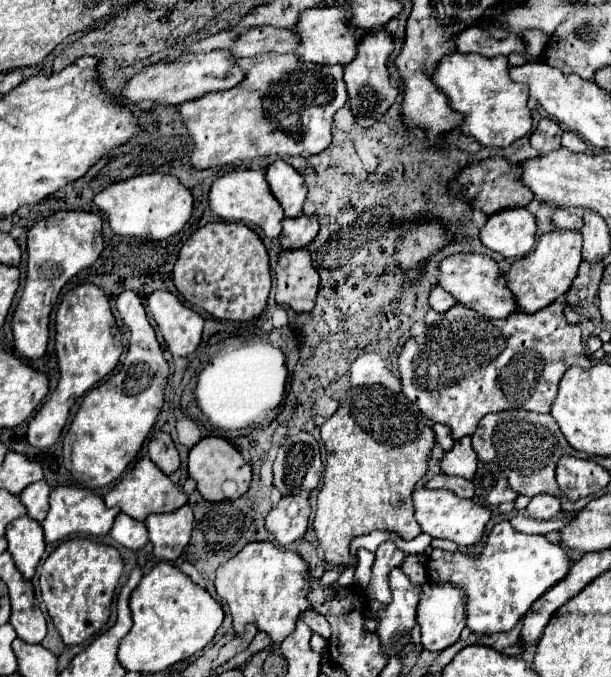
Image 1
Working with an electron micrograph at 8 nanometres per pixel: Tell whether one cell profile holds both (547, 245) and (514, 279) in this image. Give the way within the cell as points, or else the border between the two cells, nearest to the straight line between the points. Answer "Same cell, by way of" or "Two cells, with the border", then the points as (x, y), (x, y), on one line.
Same cell, by way of (536, 268)

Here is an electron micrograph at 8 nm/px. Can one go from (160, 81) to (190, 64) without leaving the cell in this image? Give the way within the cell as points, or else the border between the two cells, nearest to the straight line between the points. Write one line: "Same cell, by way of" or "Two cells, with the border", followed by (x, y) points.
Same cell, by way of (176, 74)

